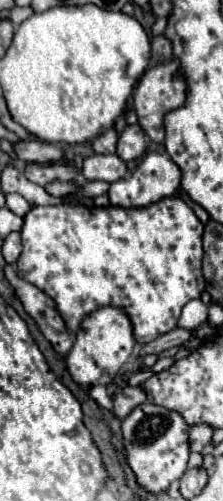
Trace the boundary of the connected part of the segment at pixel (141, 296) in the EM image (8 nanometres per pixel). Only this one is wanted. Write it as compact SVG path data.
M163 198L145 208L97 208L97 206L33 206L23 218L21 244L23 252L17 260L17 276L35 284L53 298L65 328L73 336L83 318L99 306L121 308L133 324L133 336L139 344L147 344L161 334L177 328L179 314L189 300L205 290L201 274L203 224L181 198Z

